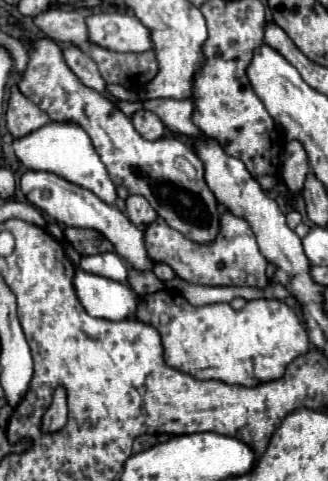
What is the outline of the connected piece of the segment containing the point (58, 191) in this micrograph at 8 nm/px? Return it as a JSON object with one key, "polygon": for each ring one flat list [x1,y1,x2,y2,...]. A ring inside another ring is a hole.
{"polygon":[[25,172,23,178,21,178,21,190,23,190,23,194,27,196,27,200,33,206,37,206,39,210,43,210,45,214,49,214,51,218,55,218,57,222,63,222,65,226,99,230,115,246,117,254,121,258,125,258,127,264,133,266,135,270,151,270,153,268,153,262,149,260,147,250,145,250,143,232,137,226,133,226,129,222,129,218,121,210,105,204,91,190,81,188,77,184,71,184,65,178,49,174,49,172],[43,190,49,190,49,196,45,196]]}

